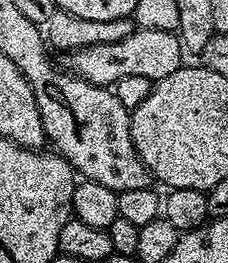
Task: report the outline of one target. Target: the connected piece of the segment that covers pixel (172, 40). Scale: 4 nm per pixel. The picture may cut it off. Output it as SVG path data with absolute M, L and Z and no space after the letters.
M136 28L126 38L122 38L122 42L77 48L67 57L67 67L86 82L114 86L122 78L150 78L154 82L166 78L181 68L180 56L182 45L177 33Z

